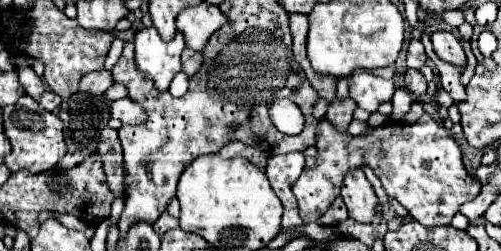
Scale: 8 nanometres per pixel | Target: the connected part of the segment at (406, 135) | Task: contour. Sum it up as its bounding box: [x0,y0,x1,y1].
[293,113,481,227]

